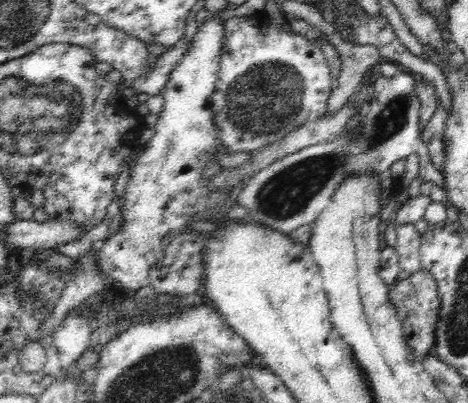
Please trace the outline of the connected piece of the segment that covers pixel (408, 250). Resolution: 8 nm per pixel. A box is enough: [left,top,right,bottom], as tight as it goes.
[396,224,421,276]

